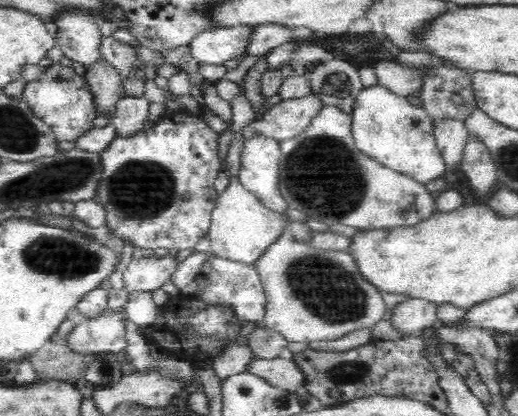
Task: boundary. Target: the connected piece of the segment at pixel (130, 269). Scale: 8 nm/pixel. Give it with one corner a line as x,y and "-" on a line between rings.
155,254
155,256
132,260
121,273
124,289
127,289
127,292
152,292
172,280
181,264
183,262
179,261
179,257
172,254
163,257

